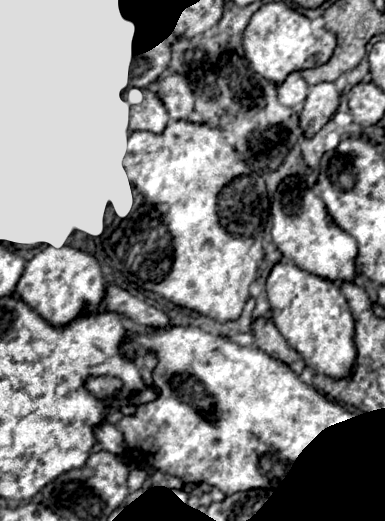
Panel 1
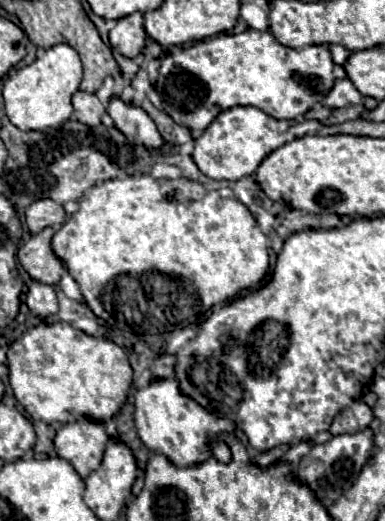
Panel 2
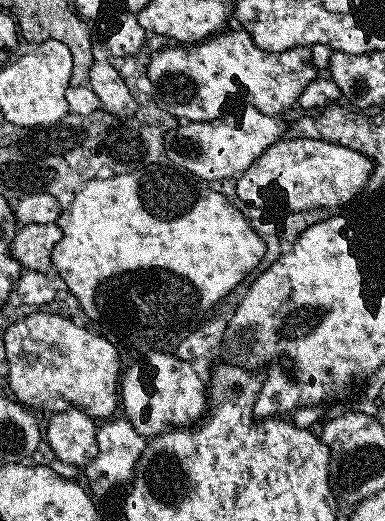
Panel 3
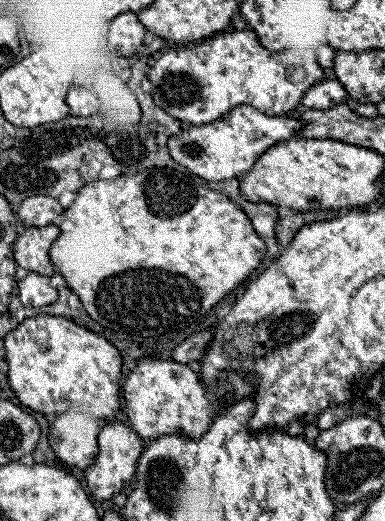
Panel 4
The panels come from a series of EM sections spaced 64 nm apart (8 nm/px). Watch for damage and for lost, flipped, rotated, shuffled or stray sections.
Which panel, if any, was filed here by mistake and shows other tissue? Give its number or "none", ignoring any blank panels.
none

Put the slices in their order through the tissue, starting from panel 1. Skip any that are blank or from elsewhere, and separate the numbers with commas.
1, 3, 4, 2

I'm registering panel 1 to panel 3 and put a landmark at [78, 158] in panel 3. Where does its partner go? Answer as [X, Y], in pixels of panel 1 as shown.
[237, 113]

